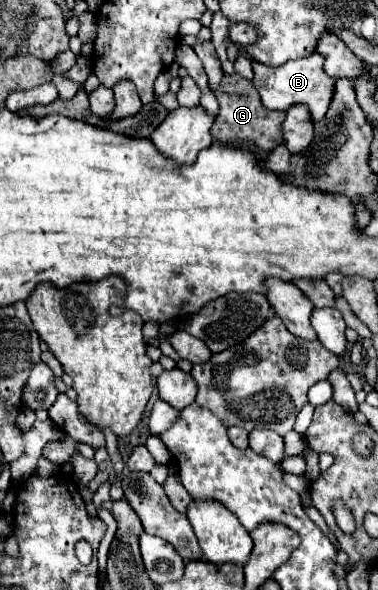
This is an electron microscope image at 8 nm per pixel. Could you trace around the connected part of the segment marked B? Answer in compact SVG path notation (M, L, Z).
M312 53L312 55L302 57L302 59L286 61L280 67L268 67L268 65L262 65L262 63L254 61L252 63L252 69L254 69L252 83L262 97L262 105L266 109L272 109L272 111L286 111L288 107L292 107L296 103L302 103L302 105L308 107L312 121L320 121L324 117L328 105L330 105L332 89L334 89L334 79L326 77L326 73L322 69L322 63L324 61L322 61L320 53Z

